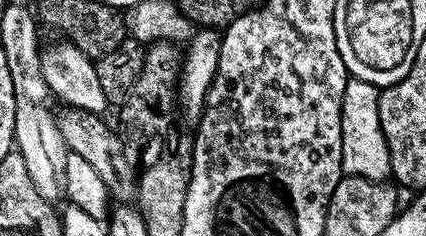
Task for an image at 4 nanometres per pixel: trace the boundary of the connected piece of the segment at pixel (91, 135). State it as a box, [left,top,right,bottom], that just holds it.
[56,106,137,204]

